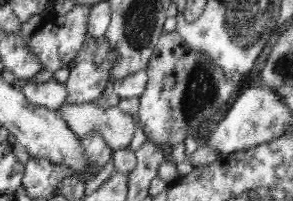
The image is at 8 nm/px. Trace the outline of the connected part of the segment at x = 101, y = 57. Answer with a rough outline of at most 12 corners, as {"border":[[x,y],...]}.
{"border":[[90,37],[67,65],[66,102],[98,99],[116,51]]}

